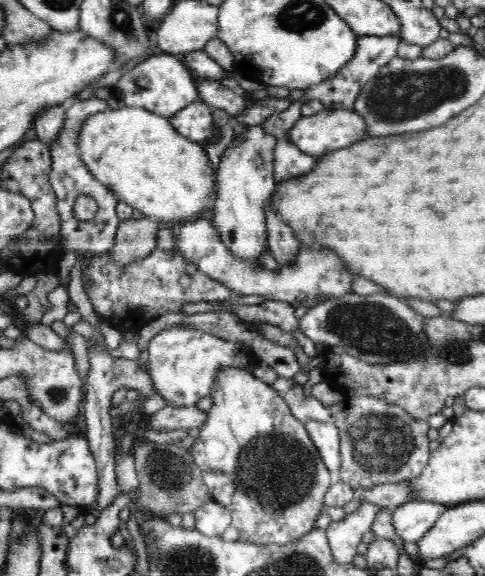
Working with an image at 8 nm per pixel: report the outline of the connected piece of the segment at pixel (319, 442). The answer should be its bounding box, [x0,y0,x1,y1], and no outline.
[305,419,341,483]

